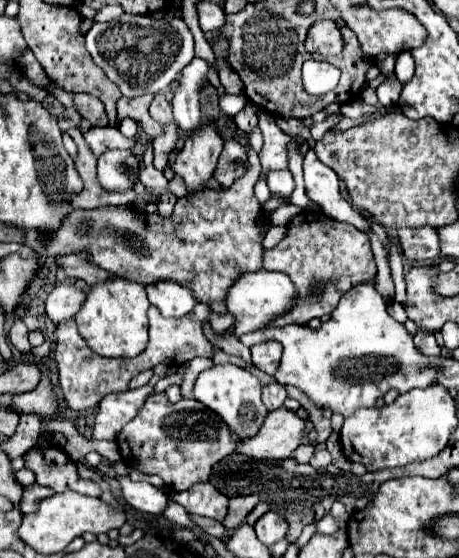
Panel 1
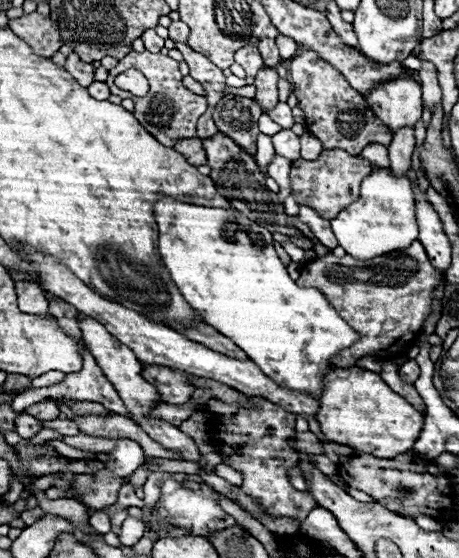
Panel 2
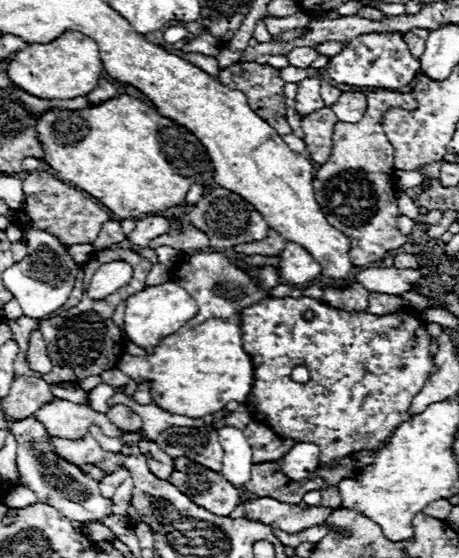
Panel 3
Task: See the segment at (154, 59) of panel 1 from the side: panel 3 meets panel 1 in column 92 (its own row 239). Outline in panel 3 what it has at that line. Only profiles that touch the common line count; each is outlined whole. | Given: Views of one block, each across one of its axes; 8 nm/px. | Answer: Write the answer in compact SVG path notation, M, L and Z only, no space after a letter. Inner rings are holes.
M24 226L22 236L26 240L28 254L20 262L12 264L12 268L6 268L2 280L8 292L12 292L12 296L18 300L20 308L24 310L24 316L44 318L62 308L64 302L70 298L80 264L74 262L68 248L50 232L38 230L34 226Z

